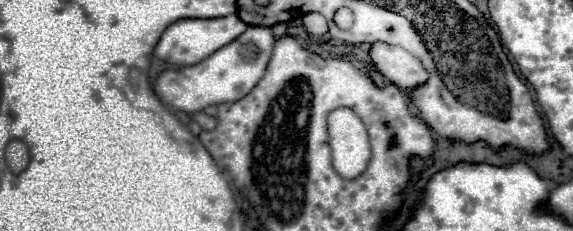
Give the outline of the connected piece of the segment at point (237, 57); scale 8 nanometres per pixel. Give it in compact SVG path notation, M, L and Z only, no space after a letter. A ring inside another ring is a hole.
M249 26L247 32L243 32L231 44L219 48L217 52L207 56L199 64L161 72L153 84L153 90L163 104L189 112L189 114L199 112L211 104L237 102L239 98L249 94L251 88L261 80L267 68L267 62L271 58L273 42L275 42L275 36L271 28L251 28Z

